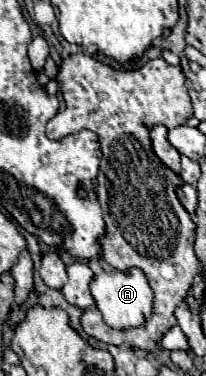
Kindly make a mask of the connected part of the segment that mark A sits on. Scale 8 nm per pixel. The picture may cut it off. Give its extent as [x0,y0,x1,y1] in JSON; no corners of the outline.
[90,268,152,328]

